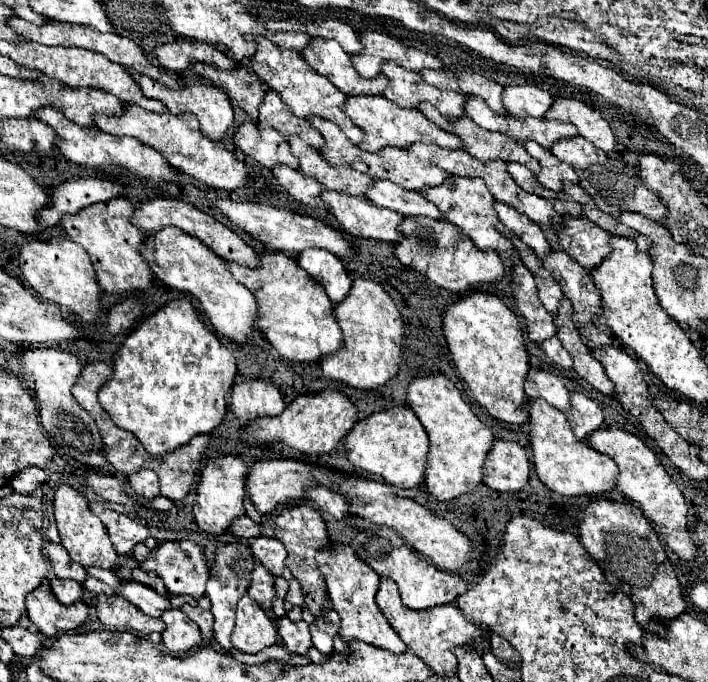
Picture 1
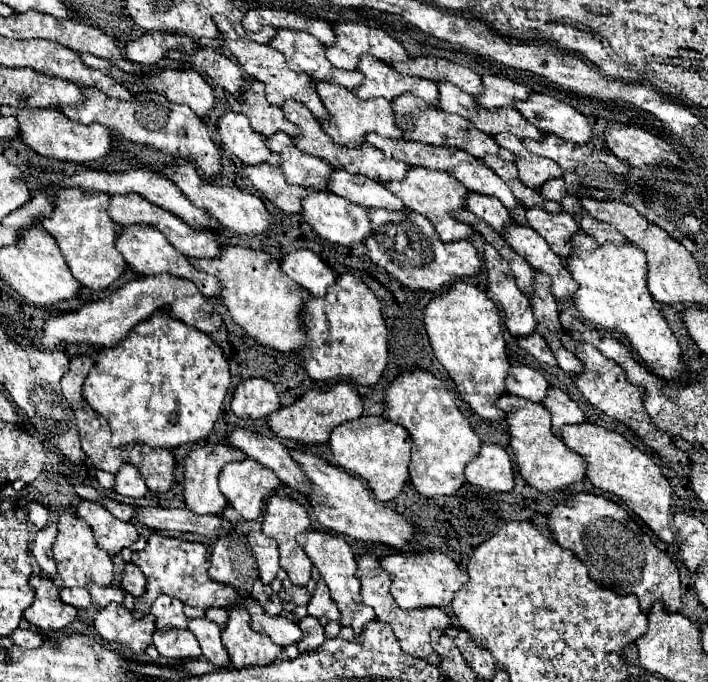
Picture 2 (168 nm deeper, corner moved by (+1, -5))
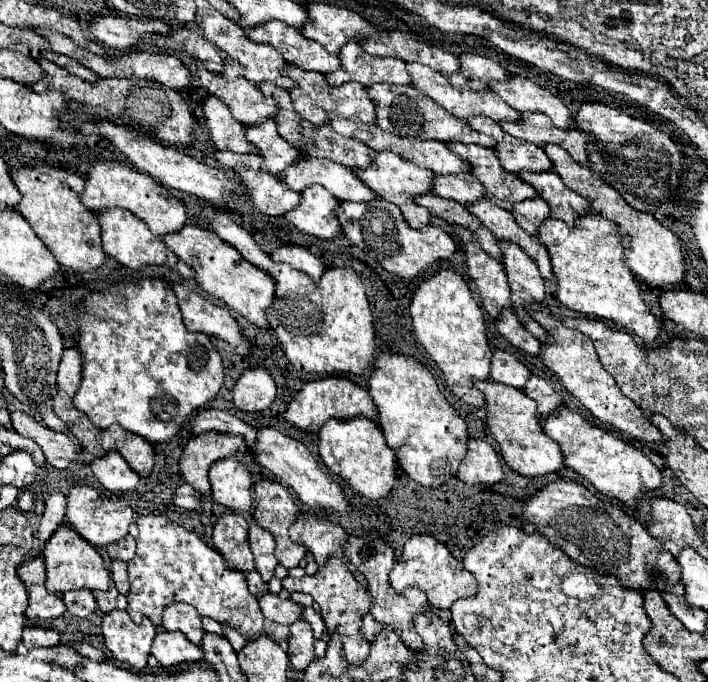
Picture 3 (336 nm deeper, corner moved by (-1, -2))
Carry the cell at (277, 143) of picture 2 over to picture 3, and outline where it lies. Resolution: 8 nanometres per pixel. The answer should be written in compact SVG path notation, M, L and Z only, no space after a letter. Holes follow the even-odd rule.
M265 120L265 124L245 126L245 138L259 150L263 156L265 172L277 176L295 160L301 158L301 152L277 134L277 124L273 120Z

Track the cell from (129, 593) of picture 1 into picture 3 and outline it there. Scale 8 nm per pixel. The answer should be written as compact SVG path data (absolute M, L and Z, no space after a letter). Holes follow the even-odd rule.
M171 604L163 612L163 628L183 632L183 636L201 646L201 636L205 636L199 612L189 604Z

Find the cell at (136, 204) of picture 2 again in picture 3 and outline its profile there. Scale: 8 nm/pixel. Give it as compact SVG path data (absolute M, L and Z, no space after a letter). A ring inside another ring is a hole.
M93 162L89 166L89 172L85 174L85 188L79 198L85 208L95 212L101 208L123 208L133 212L159 238L177 232L187 224L183 204L167 188L157 184L151 176L135 172L121 162Z

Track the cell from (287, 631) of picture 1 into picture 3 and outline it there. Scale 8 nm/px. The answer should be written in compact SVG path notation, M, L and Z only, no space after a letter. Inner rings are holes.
M165 514L139 516L135 524L139 528L137 554L127 562L131 584L127 594L127 614L133 622L141 622L141 618L147 616L155 630L161 632L163 608L173 602L185 602L195 606L201 616L235 628L245 640L259 638L261 634L267 634L273 640L289 636L289 626L269 622L261 616L263 612L257 598L249 594L245 576L235 568L229 568L225 558L215 548L209 548L195 532L175 524Z

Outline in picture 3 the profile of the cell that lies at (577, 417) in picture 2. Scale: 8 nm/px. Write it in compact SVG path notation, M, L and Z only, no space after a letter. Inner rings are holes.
M531 376L525 384L525 388L521 388L521 390L537 402L537 416L543 420L547 420L545 416L549 416L561 404L561 396L539 376Z

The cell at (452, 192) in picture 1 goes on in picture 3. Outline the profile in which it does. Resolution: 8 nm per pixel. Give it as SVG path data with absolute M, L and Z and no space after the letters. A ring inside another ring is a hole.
M371 150L369 158L371 158L371 168L353 168L353 174L359 180L363 180L365 186L369 186L373 192L377 192L377 196L381 196L383 200L389 200L391 204L397 204L401 208L401 214L405 214L405 222L411 228L427 226L431 222L431 214L429 214L429 210L415 204L415 196L431 192L431 180L433 180L435 174L425 170L425 168L415 166L409 160L403 160L401 156L397 156L393 152Z

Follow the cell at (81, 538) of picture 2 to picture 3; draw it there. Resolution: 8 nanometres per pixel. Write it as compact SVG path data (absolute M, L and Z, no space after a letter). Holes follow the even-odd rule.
M61 526L45 544L43 548L43 560L45 560L45 584L47 590L53 594L63 594L69 590L107 590L111 584L109 578L109 570L103 562L103 558L99 556L99 552L87 542L83 540L73 528L69 526Z

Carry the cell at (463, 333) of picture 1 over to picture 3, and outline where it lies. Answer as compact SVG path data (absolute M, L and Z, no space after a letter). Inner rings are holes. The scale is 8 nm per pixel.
M439 270L427 280L423 280L413 292L409 314L413 320L413 332L417 342L435 360L451 392L459 396L465 404L481 408L485 400L483 394L477 392L475 386L471 386L471 378L489 378L491 348L485 336L485 320L481 314L481 306L469 290L467 282L461 278L461 274L453 270Z

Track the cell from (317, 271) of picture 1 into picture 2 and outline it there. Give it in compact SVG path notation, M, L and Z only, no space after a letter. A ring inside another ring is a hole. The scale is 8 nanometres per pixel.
M309 249L285 253L281 259L281 269L293 281L305 287L313 297L323 297L327 293L327 287L337 279L331 267Z

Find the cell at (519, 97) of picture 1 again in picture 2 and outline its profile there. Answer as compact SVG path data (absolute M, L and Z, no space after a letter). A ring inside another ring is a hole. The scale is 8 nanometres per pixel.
M487 75L487 77L483 77L483 85L485 85L485 91L479 95L477 103L489 111L495 111L495 109L507 107L507 105L513 107L513 103L529 99L529 95L531 95L529 87L513 83L503 77Z

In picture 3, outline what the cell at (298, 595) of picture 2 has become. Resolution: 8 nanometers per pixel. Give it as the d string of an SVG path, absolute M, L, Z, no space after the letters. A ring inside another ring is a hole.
M331 557L325 562L325 568L319 568L315 576L303 576L303 578L283 578L281 580L283 588L289 592L307 592L313 596L313 600L319 604L319 608L325 612L325 628L329 634L337 632L343 642L343 652L345 660L355 666L363 664L369 658L369 648L371 644L365 640L361 634L361 620L367 612L371 612L371 594L353 578L349 572L347 564L341 562L339 558Z

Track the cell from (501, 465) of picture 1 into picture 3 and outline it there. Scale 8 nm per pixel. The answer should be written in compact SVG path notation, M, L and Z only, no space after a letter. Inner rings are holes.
M469 438L457 478L465 484L497 484L503 478L503 470L495 448L485 440Z

